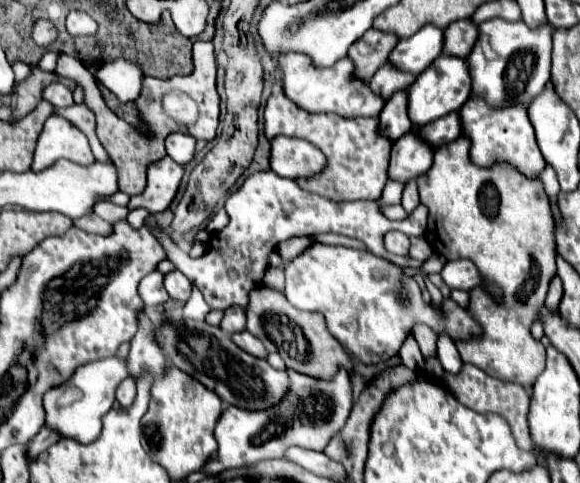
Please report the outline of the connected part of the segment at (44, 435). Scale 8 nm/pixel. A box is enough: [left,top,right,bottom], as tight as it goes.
[29,425,61,457]

